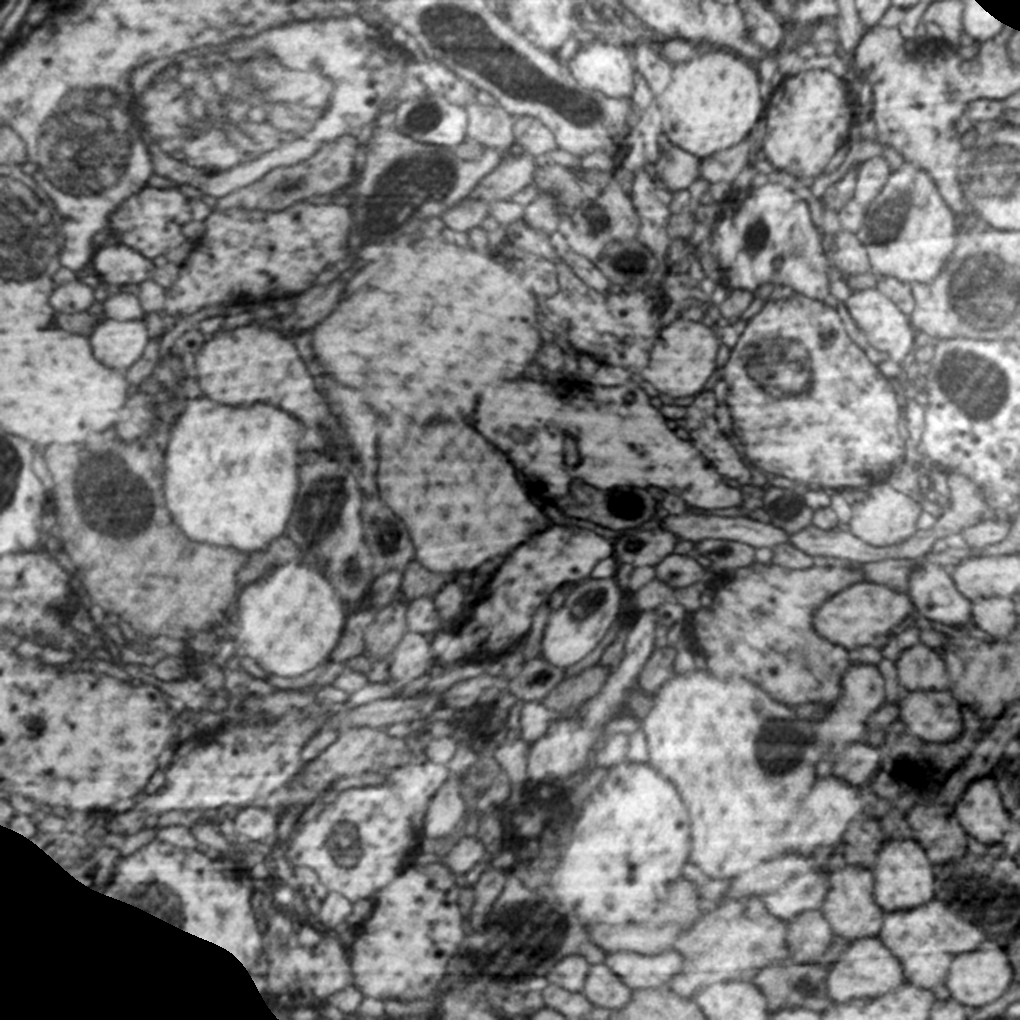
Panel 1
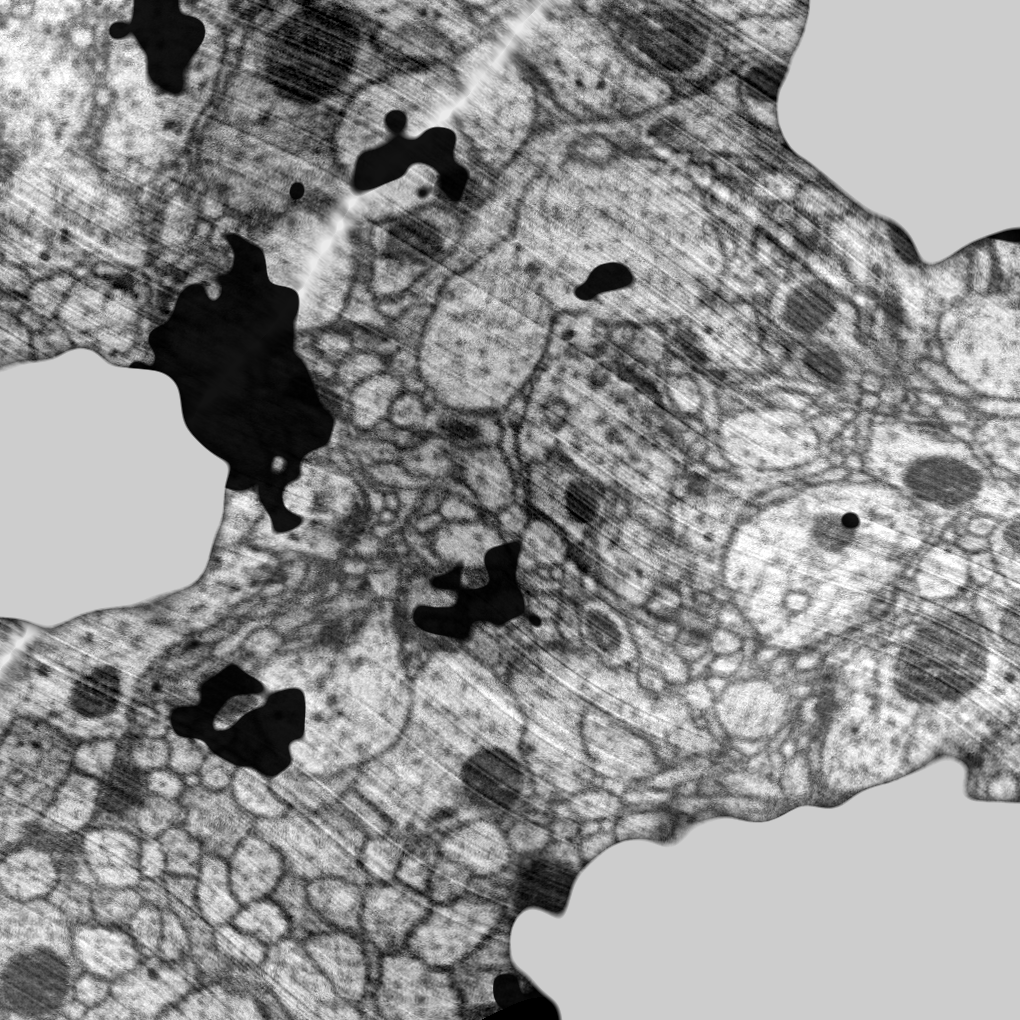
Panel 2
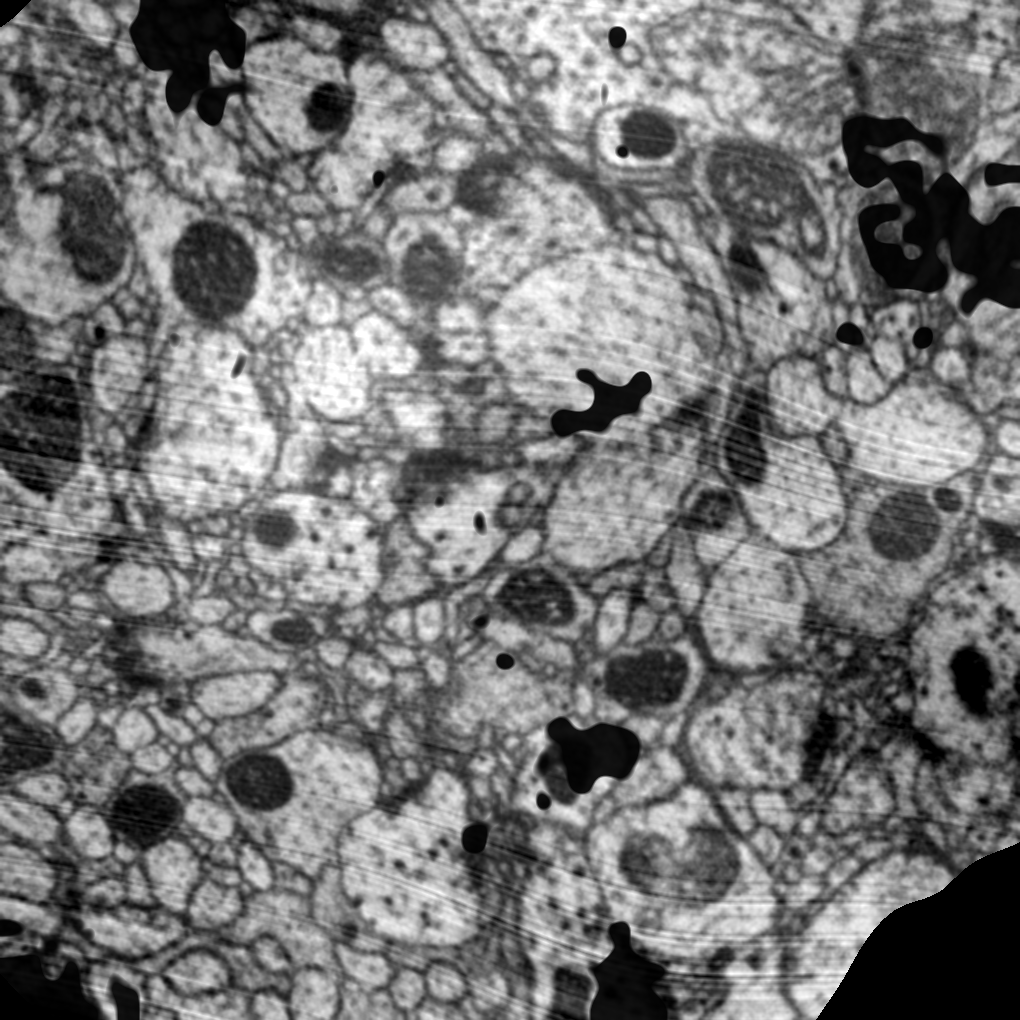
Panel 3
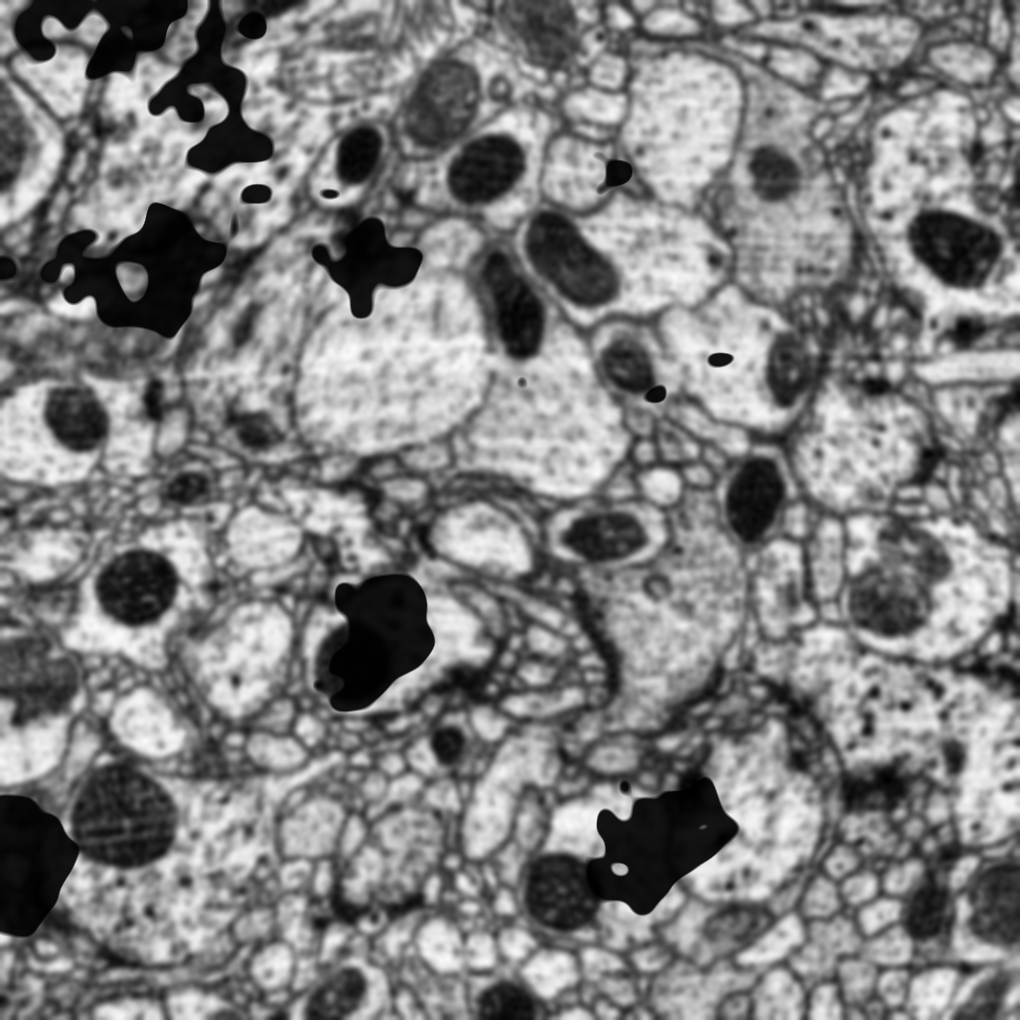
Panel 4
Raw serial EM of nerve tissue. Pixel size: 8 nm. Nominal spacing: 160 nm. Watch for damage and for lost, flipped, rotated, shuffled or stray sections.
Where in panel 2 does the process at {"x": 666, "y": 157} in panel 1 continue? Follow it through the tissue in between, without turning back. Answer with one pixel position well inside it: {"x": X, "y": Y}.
{"x": 944, "y": 380}

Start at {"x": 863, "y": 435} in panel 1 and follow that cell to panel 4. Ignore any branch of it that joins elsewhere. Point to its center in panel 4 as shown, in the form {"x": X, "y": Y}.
{"x": 242, "y": 666}

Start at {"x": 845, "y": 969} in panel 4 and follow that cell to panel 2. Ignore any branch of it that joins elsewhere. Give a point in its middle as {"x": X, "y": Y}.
{"x": 181, "y": 847}

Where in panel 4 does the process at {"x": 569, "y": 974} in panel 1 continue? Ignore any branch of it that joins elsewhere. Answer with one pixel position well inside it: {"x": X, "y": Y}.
{"x": 840, "y": 863}

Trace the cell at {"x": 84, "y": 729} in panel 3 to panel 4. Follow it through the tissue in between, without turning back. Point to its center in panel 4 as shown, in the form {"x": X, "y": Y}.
{"x": 415, "y": 1019}

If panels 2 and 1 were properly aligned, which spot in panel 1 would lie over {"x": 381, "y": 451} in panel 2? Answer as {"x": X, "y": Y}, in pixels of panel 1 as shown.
{"x": 477, "y": 637}

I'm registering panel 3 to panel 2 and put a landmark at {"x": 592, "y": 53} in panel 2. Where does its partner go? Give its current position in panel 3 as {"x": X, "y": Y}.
{"x": 789, "y": 281}

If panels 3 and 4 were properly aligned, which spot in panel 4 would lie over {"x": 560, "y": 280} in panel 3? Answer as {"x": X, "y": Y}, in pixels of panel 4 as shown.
{"x": 335, "y": 345}

